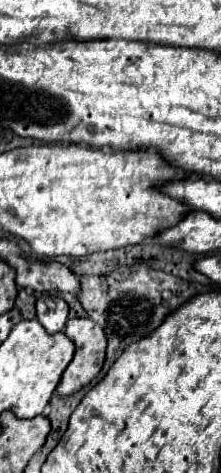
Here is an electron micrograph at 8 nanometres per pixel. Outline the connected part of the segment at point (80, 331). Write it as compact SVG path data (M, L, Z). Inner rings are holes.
M69 319L65 335L75 343L75 357L65 369L61 383L57 385L59 395L73 395L99 373L105 361L105 333L91 319Z

